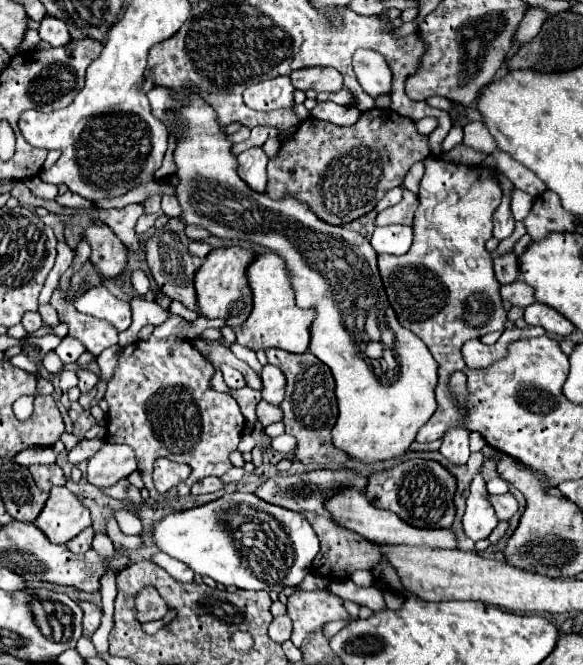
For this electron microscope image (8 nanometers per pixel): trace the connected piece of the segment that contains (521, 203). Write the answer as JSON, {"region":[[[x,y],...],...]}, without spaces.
{"region":[[[513,189],[511,191],[511,213],[515,217],[515,221],[523,221],[527,217],[527,213],[533,207],[533,197],[527,195],[525,191]]]}

